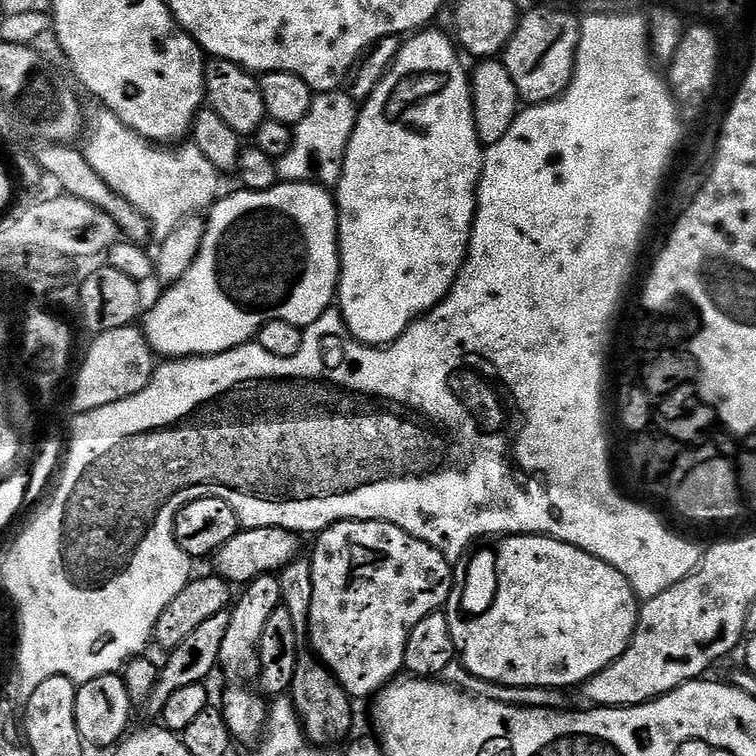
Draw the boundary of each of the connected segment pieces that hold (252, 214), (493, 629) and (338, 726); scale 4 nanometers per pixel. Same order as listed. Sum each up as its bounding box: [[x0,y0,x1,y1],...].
[[142,182,340,358],[446,534,642,690],[290,655,353,746]]

